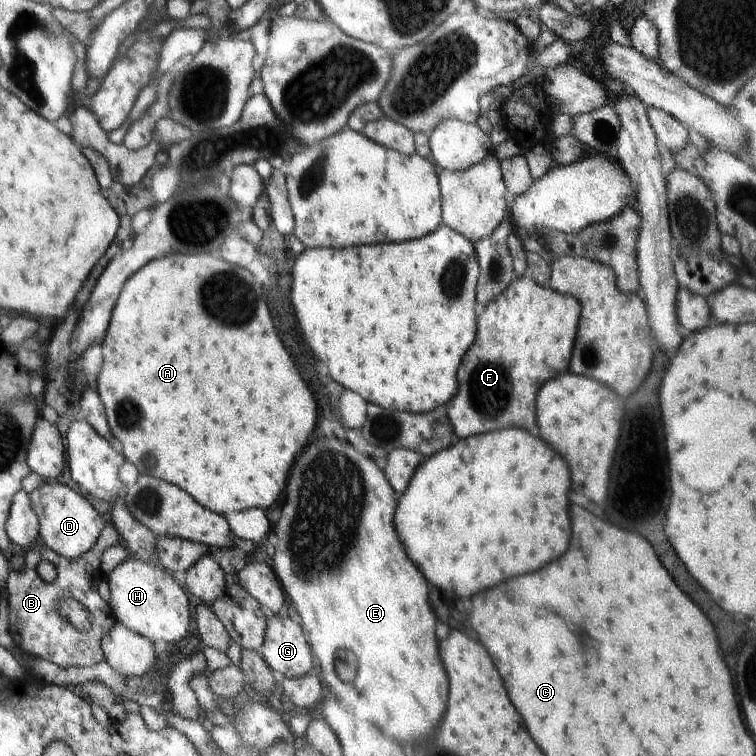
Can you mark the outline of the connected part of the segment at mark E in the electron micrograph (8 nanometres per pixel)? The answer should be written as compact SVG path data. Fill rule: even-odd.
M320 438L298 456L292 468L286 504L276 522L278 542L272 560L273 571L301 618L300 625L320 662L332 696L356 719L376 725L392 742L416 744L432 736L444 718L448 676L444 678L444 666L438 656L438 640L434 634L436 614L428 602L428 582L416 564L408 560L396 536L396 506L392 486L372 458L358 454L350 444L336 438ZM346 520L354 520L354 524L346 528ZM338 650L348 650L358 660L358 671L352 682L342 682L336 674Z

